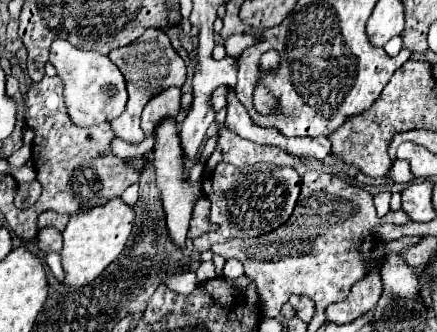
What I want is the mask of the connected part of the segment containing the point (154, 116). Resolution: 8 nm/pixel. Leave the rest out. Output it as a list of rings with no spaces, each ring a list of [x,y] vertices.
[[[168,87],[164,89],[162,93],[158,93],[156,97],[152,97],[148,101],[148,105],[144,107],[144,113],[142,113],[142,129],[146,133],[146,137],[152,135],[154,131],[154,125],[158,125],[158,121],[170,113],[178,115],[180,111],[180,89],[178,87]]]

